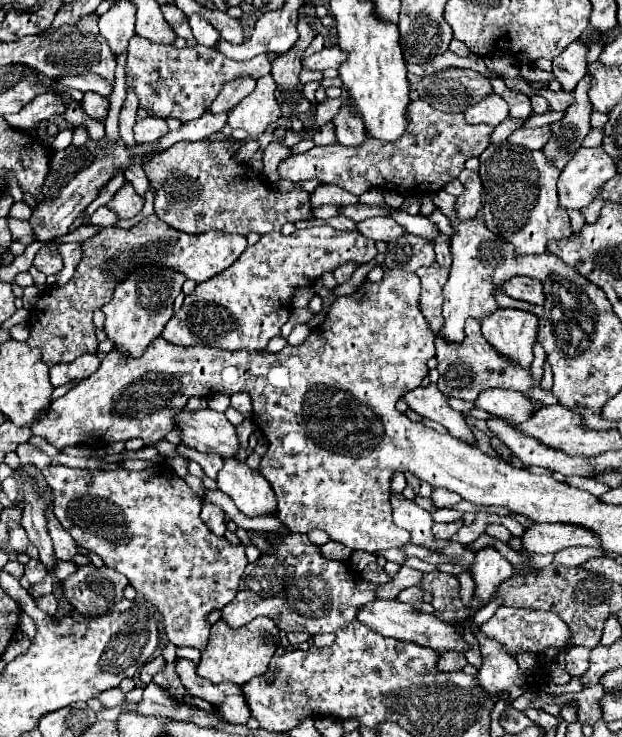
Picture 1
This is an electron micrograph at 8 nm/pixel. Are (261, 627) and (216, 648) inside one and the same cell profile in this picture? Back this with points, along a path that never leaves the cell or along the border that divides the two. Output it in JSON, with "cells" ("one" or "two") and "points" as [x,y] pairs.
{"cells":"one","points":[[221,654]]}

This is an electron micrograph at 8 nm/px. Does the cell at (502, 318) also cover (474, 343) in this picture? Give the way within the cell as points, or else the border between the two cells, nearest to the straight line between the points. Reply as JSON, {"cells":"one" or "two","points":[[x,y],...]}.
{"cells":"two","points":[[481,324],[483,337],[497,351],[499,357],[505,358],[511,365],[522,367],[522,370],[530,370]]}

